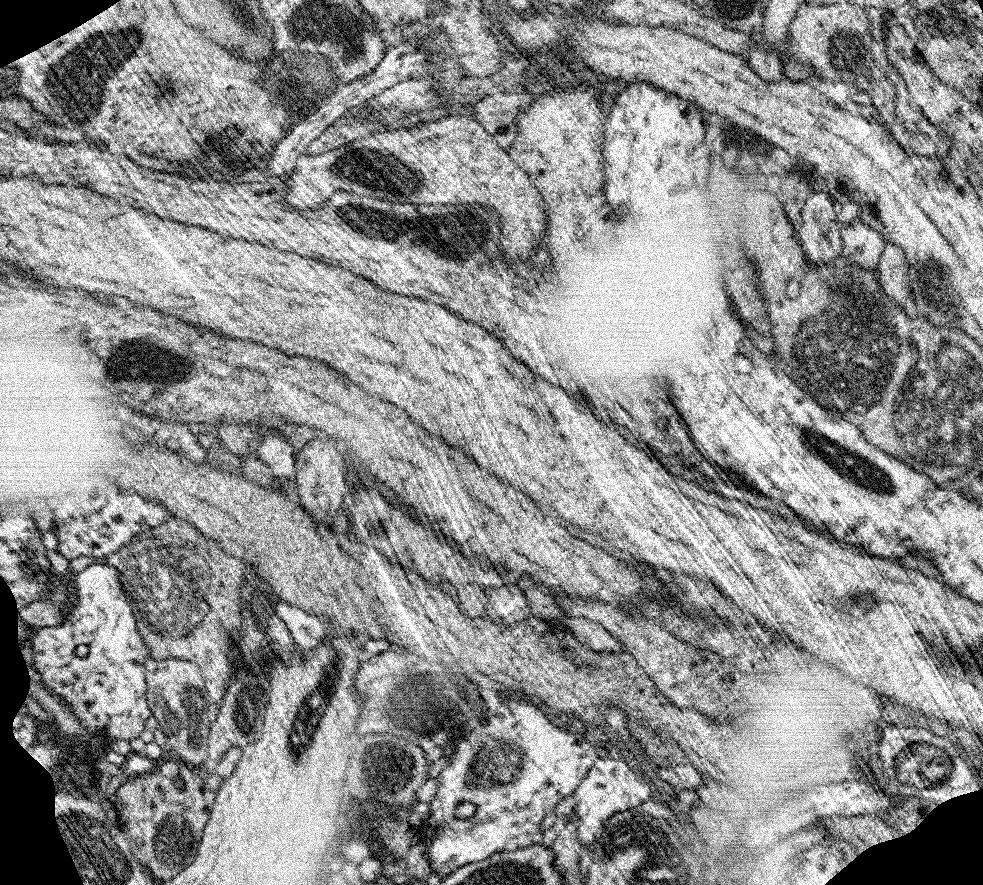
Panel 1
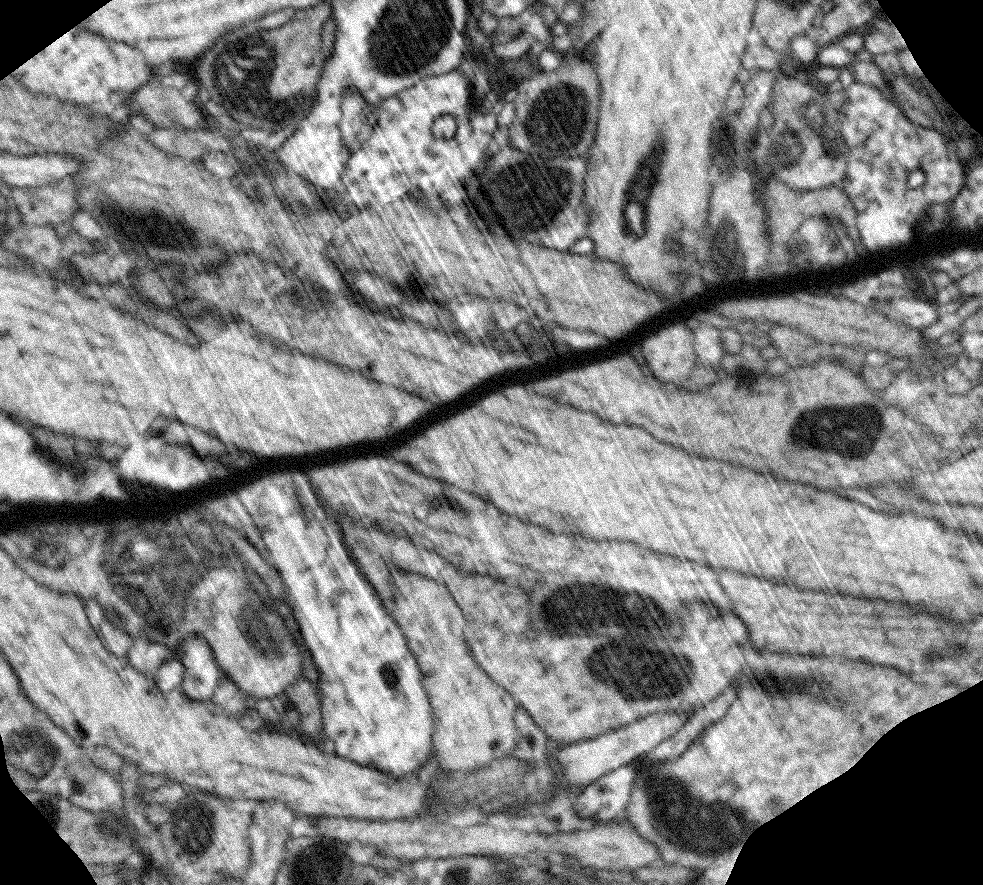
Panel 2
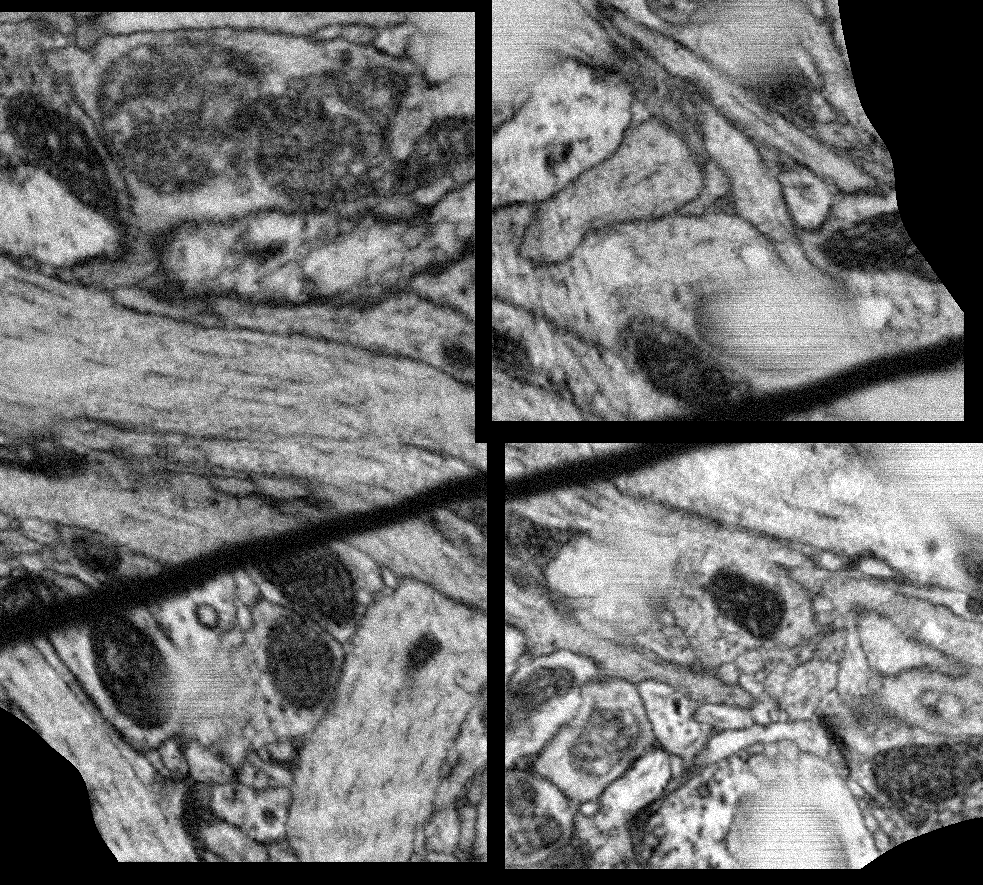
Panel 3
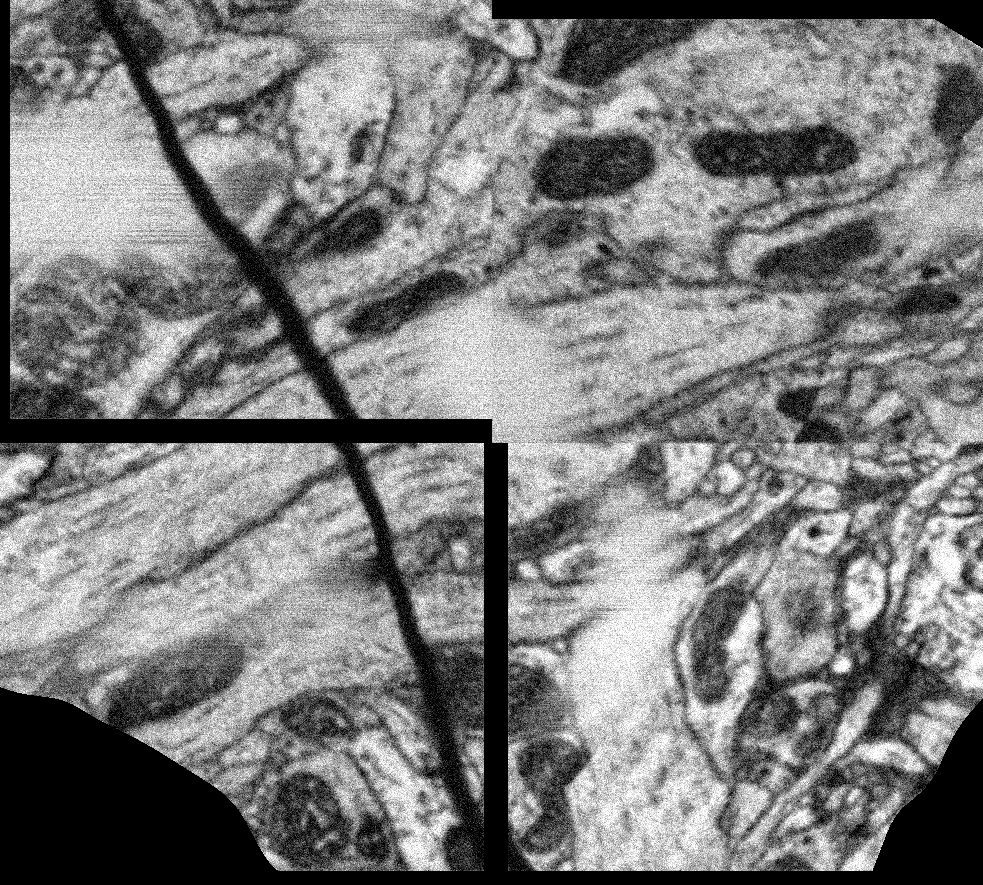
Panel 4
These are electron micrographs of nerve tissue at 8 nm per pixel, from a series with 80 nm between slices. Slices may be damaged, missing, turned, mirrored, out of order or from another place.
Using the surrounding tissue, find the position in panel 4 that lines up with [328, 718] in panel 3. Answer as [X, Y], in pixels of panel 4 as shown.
[579, 832]

